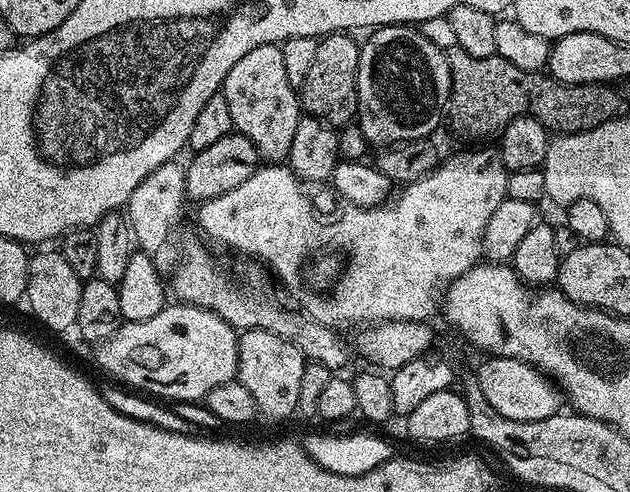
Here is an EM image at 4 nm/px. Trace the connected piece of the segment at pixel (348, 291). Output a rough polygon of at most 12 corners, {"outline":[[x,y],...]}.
{"outline":[[496,147],[321,216],[285,166],[200,201],[325,330],[428,321],[507,199]]}

